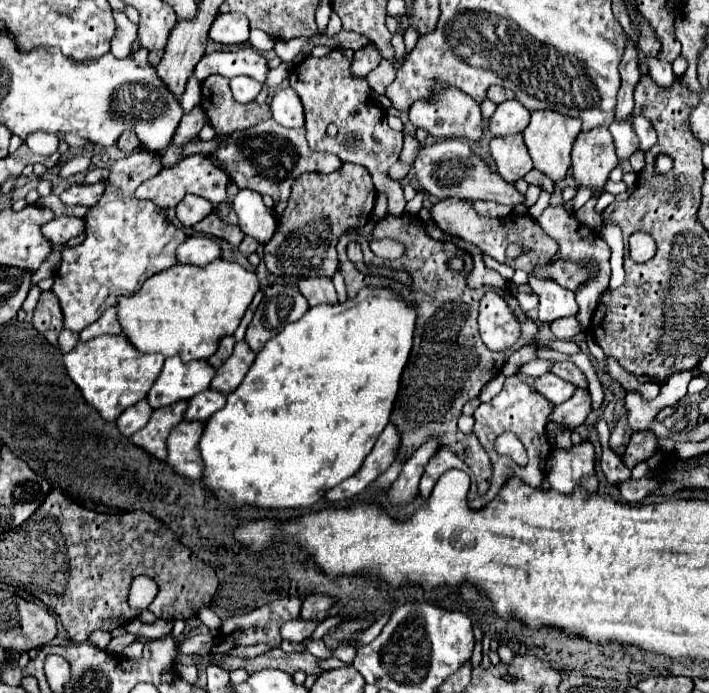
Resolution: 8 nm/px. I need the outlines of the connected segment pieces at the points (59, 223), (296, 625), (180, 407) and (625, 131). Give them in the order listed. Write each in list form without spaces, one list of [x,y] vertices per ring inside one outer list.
[[[62,215],[62,217],[54,217],[52,221],[44,223],[44,227],[40,227],[40,231],[52,245],[64,245],[72,237],[76,237],[84,231],[84,221],[78,217]]]
[[[296,619],[296,621],[288,621],[280,627],[280,637],[282,639],[288,639],[290,643],[302,643],[304,639],[308,639],[312,635],[312,631],[318,627],[320,622],[318,621],[302,621],[302,619]]]
[[[186,401],[174,403],[172,407],[160,407],[156,411],[152,411],[152,417],[146,423],[146,427],[142,427],[138,433],[134,433],[128,441],[132,445],[144,449],[158,461],[164,461],[166,459],[166,439],[168,439],[172,427],[176,427],[176,423],[180,423],[184,419],[184,411],[186,411]]]
[[[618,123],[618,125],[610,125],[608,127],[612,137],[614,137],[614,145],[616,145],[616,155],[620,161],[630,159],[630,155],[634,151],[640,149],[640,141],[636,139],[636,133],[632,129],[632,123]]]

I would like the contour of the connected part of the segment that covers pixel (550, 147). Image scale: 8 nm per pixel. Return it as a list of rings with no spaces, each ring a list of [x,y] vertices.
[[[532,111],[530,123],[524,129],[524,141],[530,151],[530,157],[534,161],[534,169],[542,171],[544,175],[550,175],[554,183],[562,181],[570,169],[570,151],[574,145],[574,139],[582,131],[580,119],[572,119],[566,115],[560,115],[556,111]]]

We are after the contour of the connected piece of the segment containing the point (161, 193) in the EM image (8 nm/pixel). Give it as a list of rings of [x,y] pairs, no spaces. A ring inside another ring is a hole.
[[[190,155],[190,157],[182,159],[176,167],[170,167],[168,171],[162,169],[158,175],[144,181],[136,189],[136,199],[150,199],[152,203],[156,203],[156,207],[170,209],[176,203],[180,203],[180,199],[184,199],[186,193],[192,193],[192,195],[208,199],[210,203],[214,203],[214,209],[216,209],[220,203],[228,201],[226,183],[228,183],[228,175],[224,175],[224,171],[214,167],[204,155]]]

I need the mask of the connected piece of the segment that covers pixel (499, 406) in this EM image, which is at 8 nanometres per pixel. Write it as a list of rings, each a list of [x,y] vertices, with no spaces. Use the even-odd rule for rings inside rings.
[[[518,375],[506,377],[504,389],[492,401],[482,403],[476,409],[476,413],[474,413],[474,419],[476,419],[476,437],[478,437],[478,441],[482,443],[482,447],[486,449],[486,453],[492,459],[494,475],[492,475],[492,485],[490,485],[490,489],[488,489],[486,495],[478,495],[476,493],[476,483],[472,481],[472,493],[470,493],[470,507],[472,509],[480,509],[480,507],[484,507],[484,503],[490,503],[494,499],[494,495],[498,495],[500,487],[506,483],[506,477],[508,479],[510,477],[520,477],[522,483],[530,485],[530,487],[538,487],[542,483],[542,479],[546,477],[546,459],[552,453],[552,447],[550,447],[548,437],[546,437],[546,421],[548,421],[548,415],[552,413],[552,409],[554,409],[554,405],[548,403],[542,395],[538,395],[532,387],[528,387]],[[504,431],[512,431],[522,441],[522,445],[528,451],[528,465],[526,467],[518,467],[516,465],[512,469],[512,473],[510,473],[512,461],[500,457],[494,451],[494,441]]]

